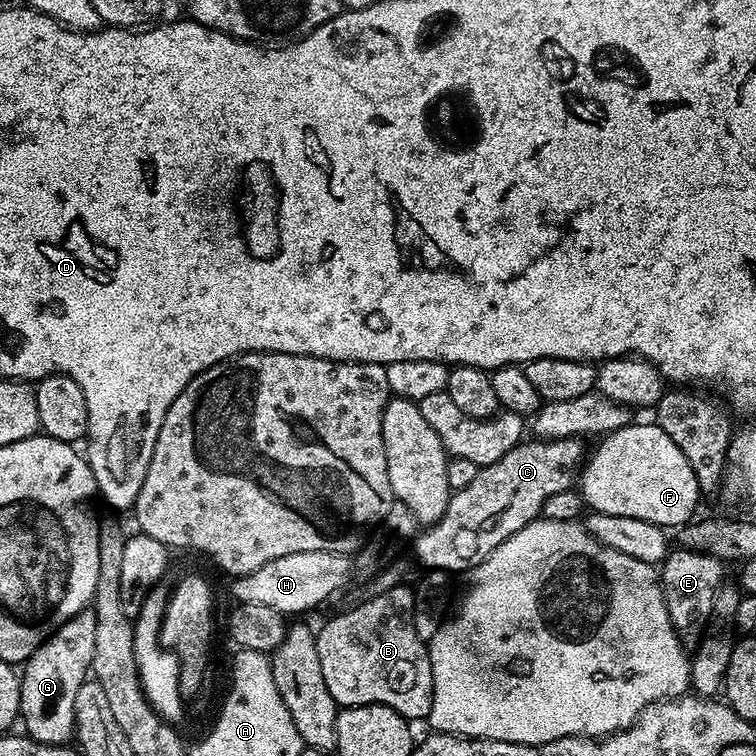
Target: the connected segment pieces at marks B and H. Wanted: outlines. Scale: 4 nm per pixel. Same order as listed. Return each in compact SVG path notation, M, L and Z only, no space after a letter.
M401 582L385 592L369 595L369 600L362 601L357 608L330 617L318 628L316 645L318 662L322 665L322 679L326 681L326 690L330 690L330 698L334 698L340 708L381 704L390 706L390 710L394 710L409 722L427 721L434 698L434 674L430 666L428 644L418 638L418 630L414 630L418 596L406 584Z
M302 550L302 554L274 558L274 562L266 562L266 566L258 566L258 570L250 574L235 577L231 581L232 596L237 605L269 607L291 618L295 612L308 612L326 603L353 576L354 560L351 555L326 550Z

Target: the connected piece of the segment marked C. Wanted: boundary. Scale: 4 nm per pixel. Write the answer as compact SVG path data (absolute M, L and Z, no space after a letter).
M532 438L532 441L530 440L516 444L514 450L502 454L498 462L490 462L481 466L478 475L474 477L474 482L462 486L462 490L449 495L446 514L442 514L437 524L427 525L414 540L416 560L421 564L421 569L455 574L455 572L464 571L467 573L477 568L495 548L502 546L506 538L518 534L522 526L526 526L543 513L544 503L546 498L550 498L550 494L559 494L561 490L571 488L577 483L578 473L586 459L586 448L584 452L583 446L580 445L583 443L579 439Z

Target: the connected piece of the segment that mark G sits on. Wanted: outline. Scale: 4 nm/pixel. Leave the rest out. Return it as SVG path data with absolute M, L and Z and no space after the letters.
M92 606L71 616L57 628L22 665L20 672L20 720L23 731L40 744L67 745L76 730L74 698L89 679L94 658L95 610Z

